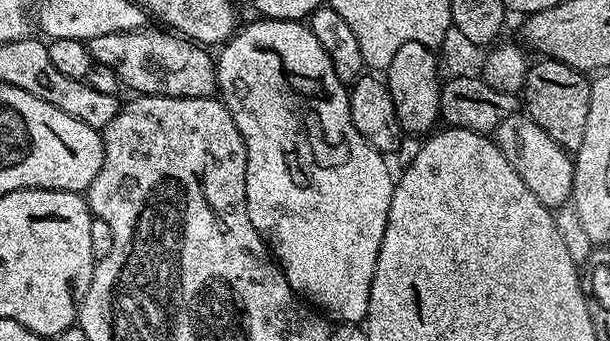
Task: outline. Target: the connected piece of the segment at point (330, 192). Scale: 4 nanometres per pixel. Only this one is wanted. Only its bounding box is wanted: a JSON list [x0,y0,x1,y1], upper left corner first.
[216,17,394,324]

